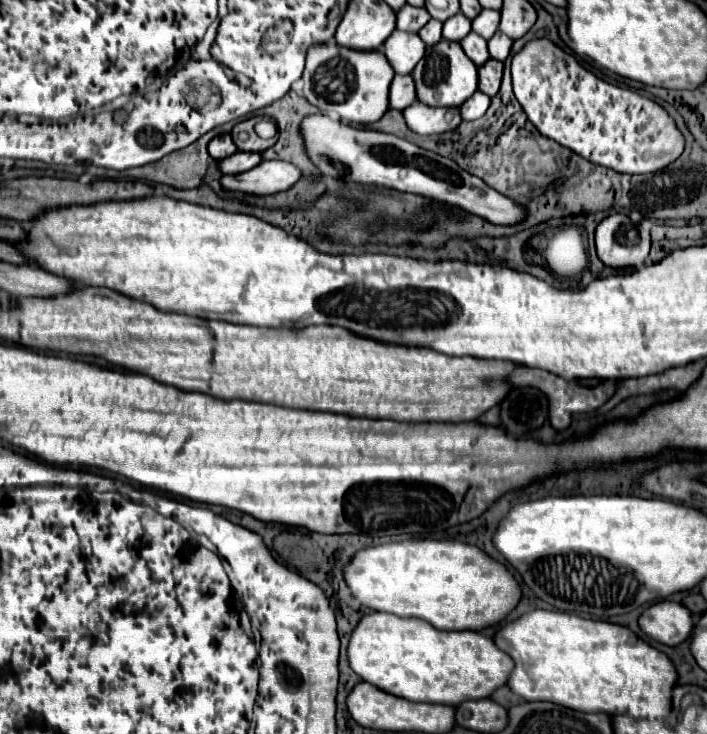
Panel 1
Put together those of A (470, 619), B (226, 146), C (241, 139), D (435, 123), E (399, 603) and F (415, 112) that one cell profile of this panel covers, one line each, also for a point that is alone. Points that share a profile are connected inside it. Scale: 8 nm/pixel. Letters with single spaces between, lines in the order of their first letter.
A E
B
C
D F

